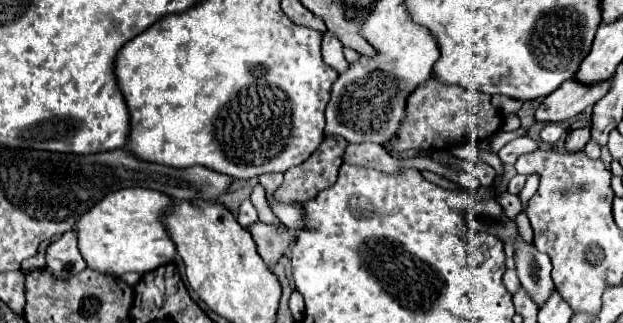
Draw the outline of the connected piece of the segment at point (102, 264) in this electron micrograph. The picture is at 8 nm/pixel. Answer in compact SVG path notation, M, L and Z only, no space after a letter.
M125 188L105 196L99 204L95 204L95 208L85 212L75 226L79 252L87 266L103 274L123 276L127 272L145 274L171 262L175 244L159 222L161 212L169 204L169 196L147 188Z

